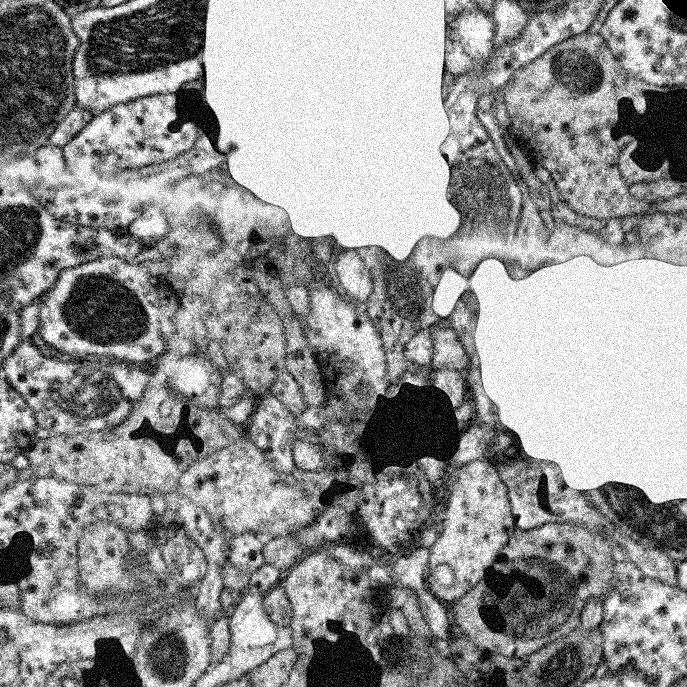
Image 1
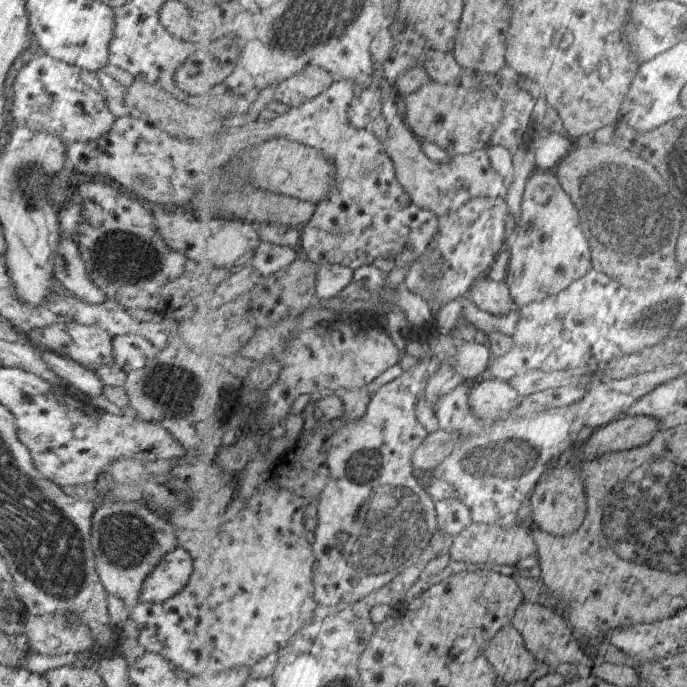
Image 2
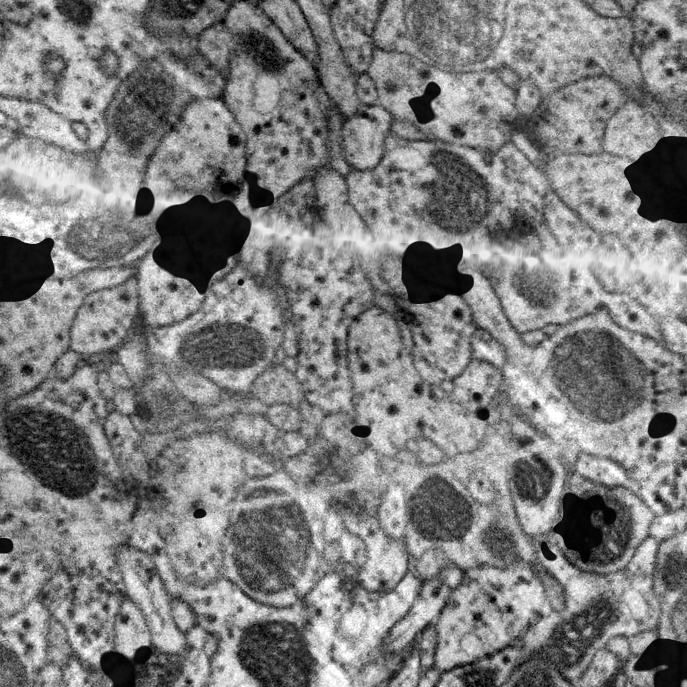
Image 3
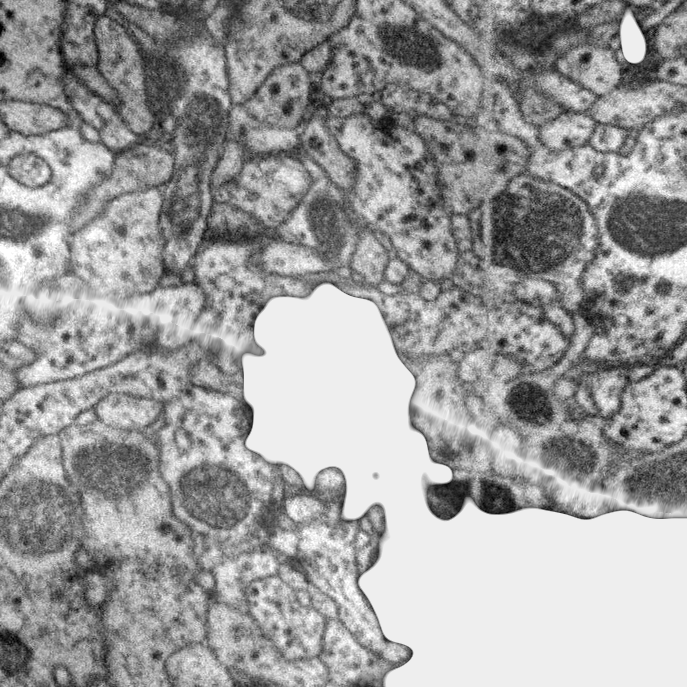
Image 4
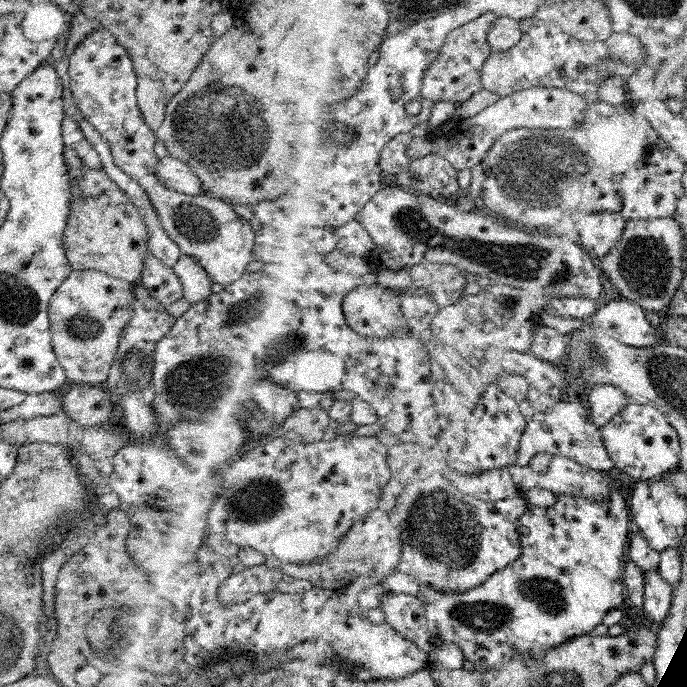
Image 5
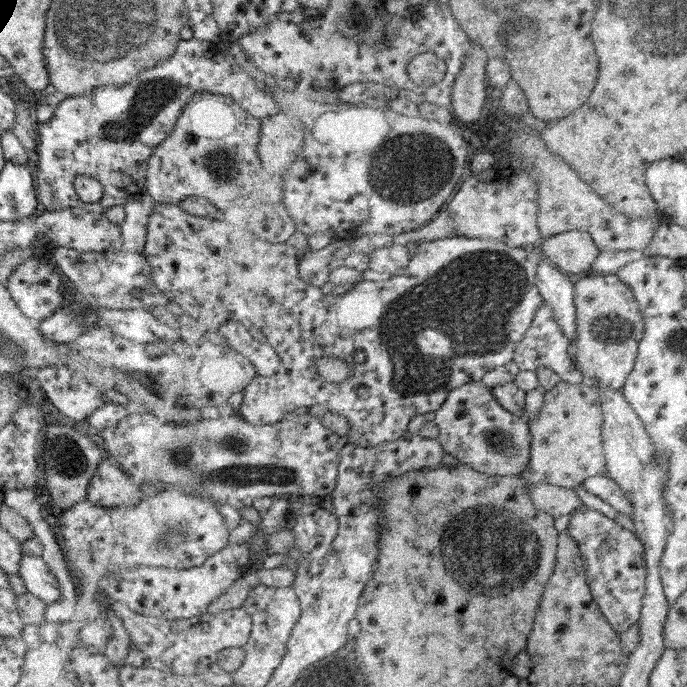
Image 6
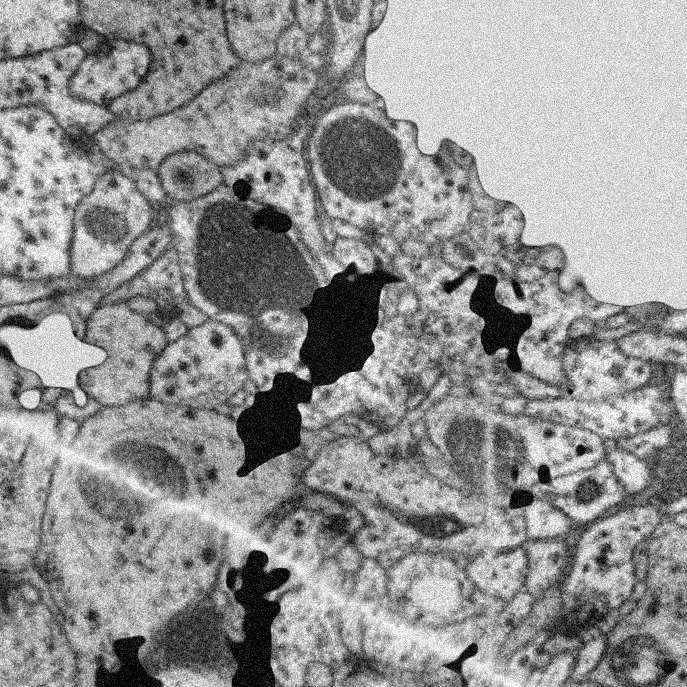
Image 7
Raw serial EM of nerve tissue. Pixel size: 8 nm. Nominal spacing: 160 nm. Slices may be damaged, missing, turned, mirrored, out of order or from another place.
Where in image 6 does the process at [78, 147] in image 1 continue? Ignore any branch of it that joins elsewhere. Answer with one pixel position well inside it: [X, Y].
[33, 285]

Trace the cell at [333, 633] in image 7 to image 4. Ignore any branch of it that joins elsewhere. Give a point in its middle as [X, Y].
[294, 631]

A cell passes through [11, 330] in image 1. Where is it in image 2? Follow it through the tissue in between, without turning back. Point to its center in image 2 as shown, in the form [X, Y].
[17, 196]

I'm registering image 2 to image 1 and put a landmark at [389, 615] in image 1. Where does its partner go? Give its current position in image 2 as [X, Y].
[521, 130]

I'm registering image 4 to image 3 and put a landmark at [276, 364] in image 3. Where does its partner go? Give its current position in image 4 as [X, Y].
[355, 269]

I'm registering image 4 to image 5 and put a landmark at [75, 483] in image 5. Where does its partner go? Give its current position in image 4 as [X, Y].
[191, 95]

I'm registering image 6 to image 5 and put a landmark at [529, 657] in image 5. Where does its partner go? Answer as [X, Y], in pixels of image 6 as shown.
[116, 52]

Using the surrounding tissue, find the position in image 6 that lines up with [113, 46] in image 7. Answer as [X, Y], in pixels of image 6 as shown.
[680, 159]

